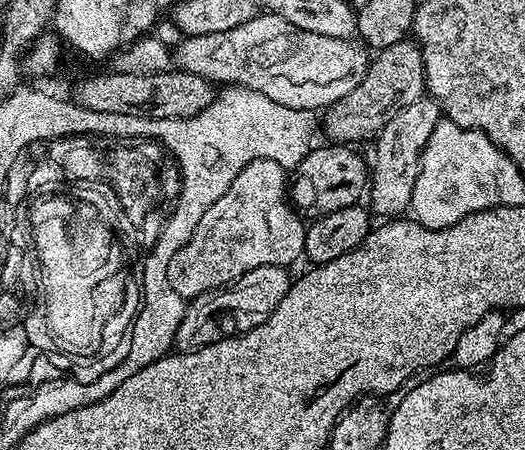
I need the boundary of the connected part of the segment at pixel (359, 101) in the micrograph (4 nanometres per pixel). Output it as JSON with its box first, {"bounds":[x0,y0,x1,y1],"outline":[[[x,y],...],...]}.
{"bounds":[322,40,425,144],"outline":[[[405,40],[390,44],[390,48],[375,51],[369,61],[366,76],[358,88],[346,92],[342,100],[327,107],[322,114],[322,134],[332,144],[360,144],[363,138],[375,139],[381,128],[402,108],[414,104],[414,100],[425,97],[424,65],[422,52],[415,41]]]}

